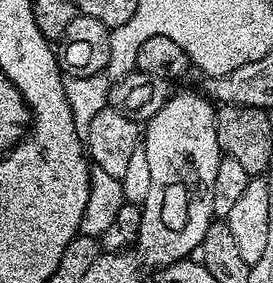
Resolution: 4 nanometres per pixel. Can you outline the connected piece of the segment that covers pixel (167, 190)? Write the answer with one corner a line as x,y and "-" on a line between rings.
183,92
180,96
179,93
173,94
161,110
153,114
151,120
145,124
145,135
142,137
141,146
145,150
145,158
149,158
153,183
149,185
149,198
145,198
141,205
137,237
139,237
140,258
147,264
155,264
153,266
164,266
188,259
189,254
194,253
205,238
205,230
209,230
215,216
213,194
221,159
215,125
217,108
206,95
203,96
198,96
195,92

